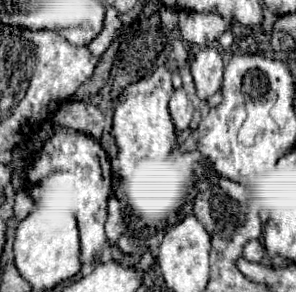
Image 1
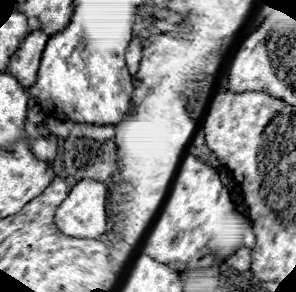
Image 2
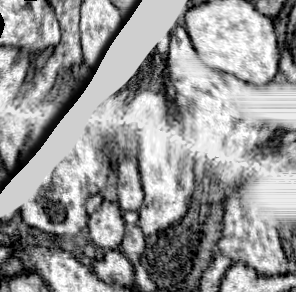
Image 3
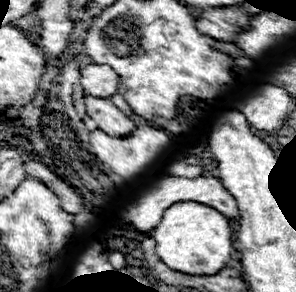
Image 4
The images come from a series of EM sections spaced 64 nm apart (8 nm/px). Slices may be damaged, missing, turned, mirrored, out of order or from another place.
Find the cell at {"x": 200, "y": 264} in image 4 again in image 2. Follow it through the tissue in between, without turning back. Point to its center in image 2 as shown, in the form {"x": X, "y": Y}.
{"x": 143, "y": 291}

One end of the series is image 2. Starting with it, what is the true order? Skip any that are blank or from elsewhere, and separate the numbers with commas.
2, 3, 1, 4

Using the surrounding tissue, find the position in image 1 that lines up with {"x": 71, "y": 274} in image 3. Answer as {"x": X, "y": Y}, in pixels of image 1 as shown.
{"x": 238, "y": 17}

